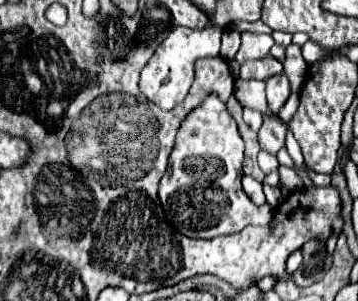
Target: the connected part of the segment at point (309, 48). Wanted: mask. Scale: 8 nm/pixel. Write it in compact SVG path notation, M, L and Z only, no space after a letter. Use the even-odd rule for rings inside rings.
M308 40L308 42L302 46L302 58L304 58L308 64L320 60L324 54L326 54L326 52L324 52L316 42L312 42L312 40Z

